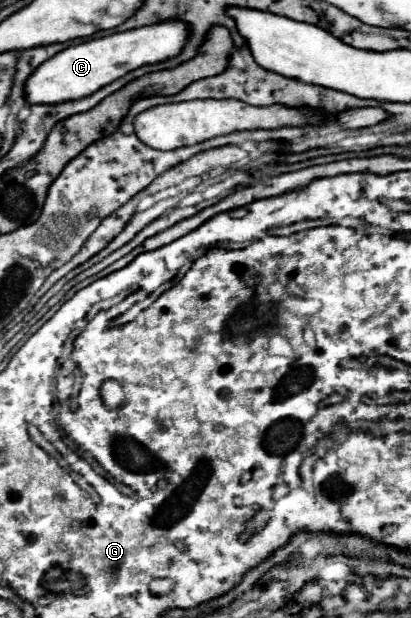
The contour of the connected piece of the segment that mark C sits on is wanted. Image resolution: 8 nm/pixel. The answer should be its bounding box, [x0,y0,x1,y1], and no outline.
[26,19,190,103]

